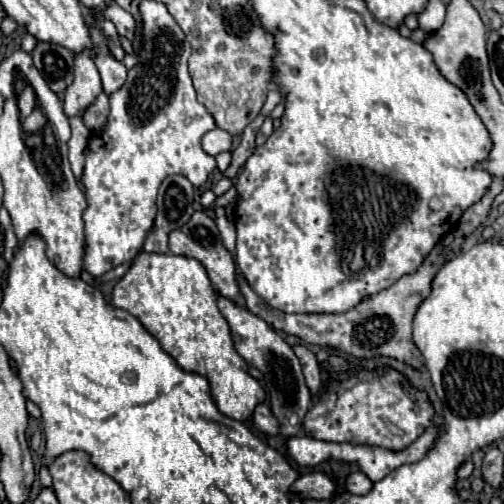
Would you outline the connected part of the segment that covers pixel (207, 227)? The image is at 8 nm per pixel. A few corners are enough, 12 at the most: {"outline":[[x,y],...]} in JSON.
{"outline":[[195,211],[169,233],[175,255],[195,257],[221,295],[237,301],[237,267],[215,221]]}

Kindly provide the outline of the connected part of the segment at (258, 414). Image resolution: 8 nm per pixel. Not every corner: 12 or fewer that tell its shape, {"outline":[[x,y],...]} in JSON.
{"outline":[[259,403],[251,421],[267,435],[279,433],[279,423],[273,419],[267,403]]}

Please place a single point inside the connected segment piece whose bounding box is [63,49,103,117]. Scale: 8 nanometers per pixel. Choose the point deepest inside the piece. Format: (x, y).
(86, 86)

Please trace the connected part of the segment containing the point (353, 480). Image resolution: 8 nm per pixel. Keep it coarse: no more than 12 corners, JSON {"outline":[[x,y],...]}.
{"outline":[[361,471],[347,479],[349,493],[365,495],[373,481]]}

